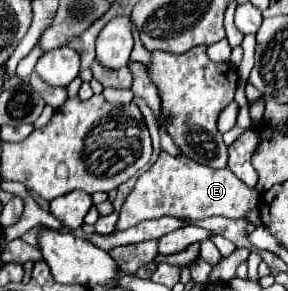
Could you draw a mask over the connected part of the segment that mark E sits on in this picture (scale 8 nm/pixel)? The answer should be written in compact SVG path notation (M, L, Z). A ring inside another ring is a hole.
M162 152L158 160L138 178L134 190L126 198L114 232L122 232L136 226L142 220L162 218L162 216L194 220L220 214L228 218L244 218L248 212L258 208L258 202L260 194L256 192L256 188L248 188L228 168L214 170L210 166L194 162L184 154L170 156L168 152Z

